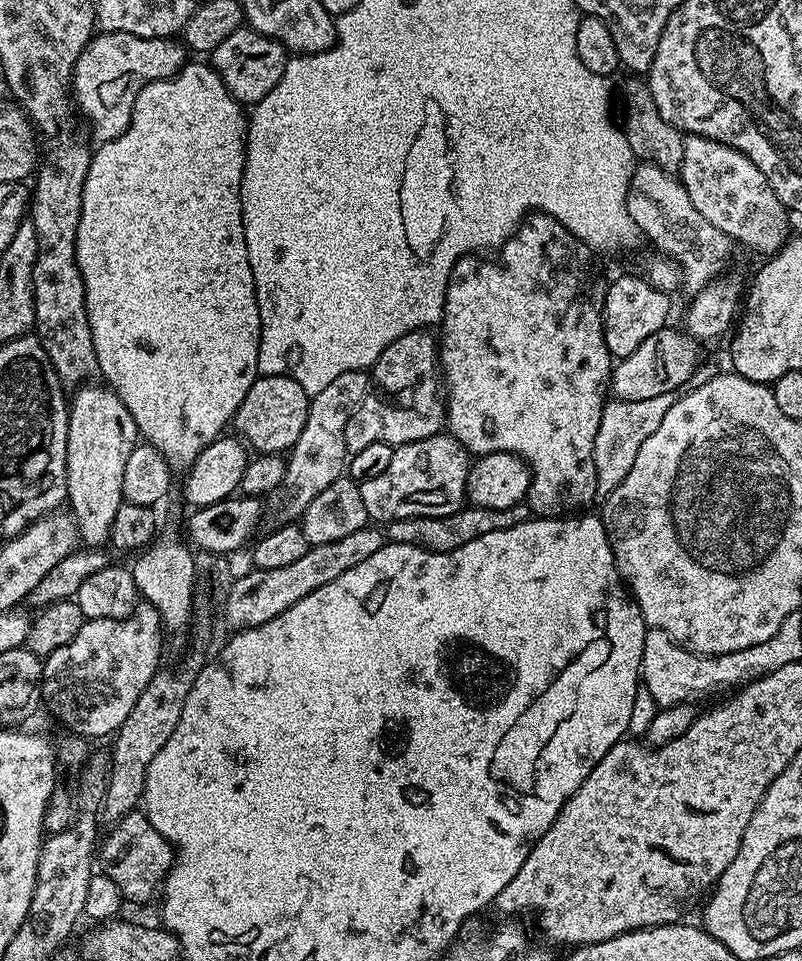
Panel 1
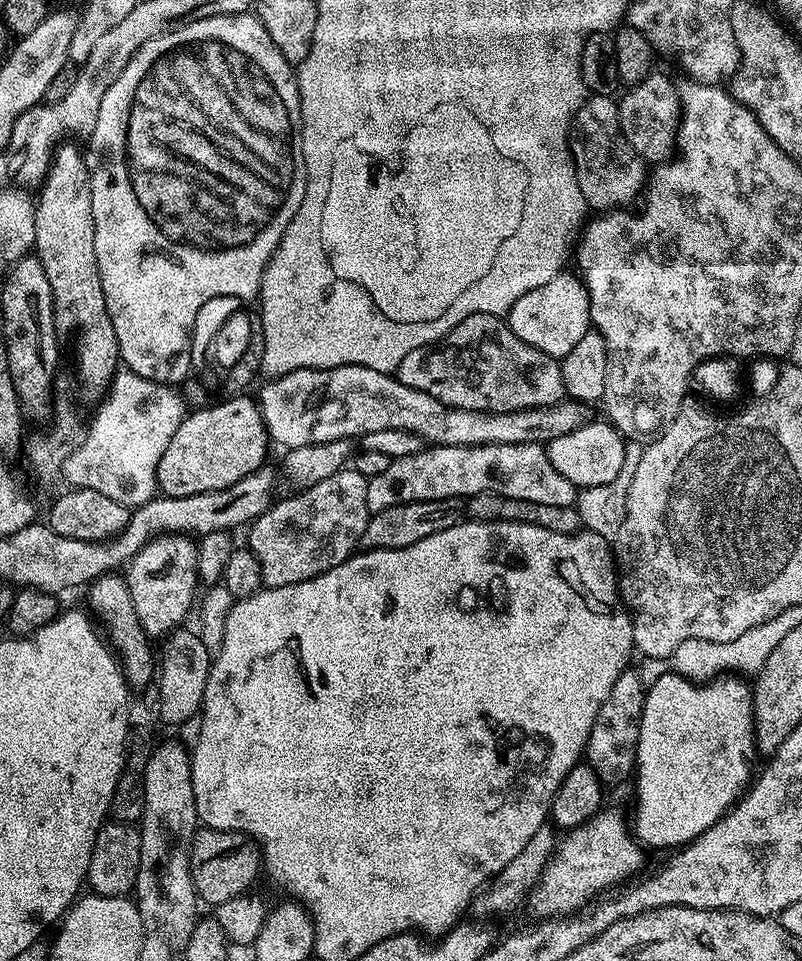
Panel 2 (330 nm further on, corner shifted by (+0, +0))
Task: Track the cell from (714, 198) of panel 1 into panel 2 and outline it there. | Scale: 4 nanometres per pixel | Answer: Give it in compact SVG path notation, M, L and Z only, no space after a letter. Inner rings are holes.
M660 70L651 72L645 80L631 85L624 97L619 97L620 105L620 133L630 142L630 146L639 154L641 160L655 166L664 163L673 155L676 147L676 131L680 125L680 94L677 85L672 85L668 76L663 76Z

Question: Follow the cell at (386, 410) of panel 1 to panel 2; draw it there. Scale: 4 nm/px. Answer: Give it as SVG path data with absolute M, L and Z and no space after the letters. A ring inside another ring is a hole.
M481 312L462 318L443 340L410 350L394 375L406 386L425 392L449 408L471 412L553 408L565 399L560 360L526 346L501 317Z

